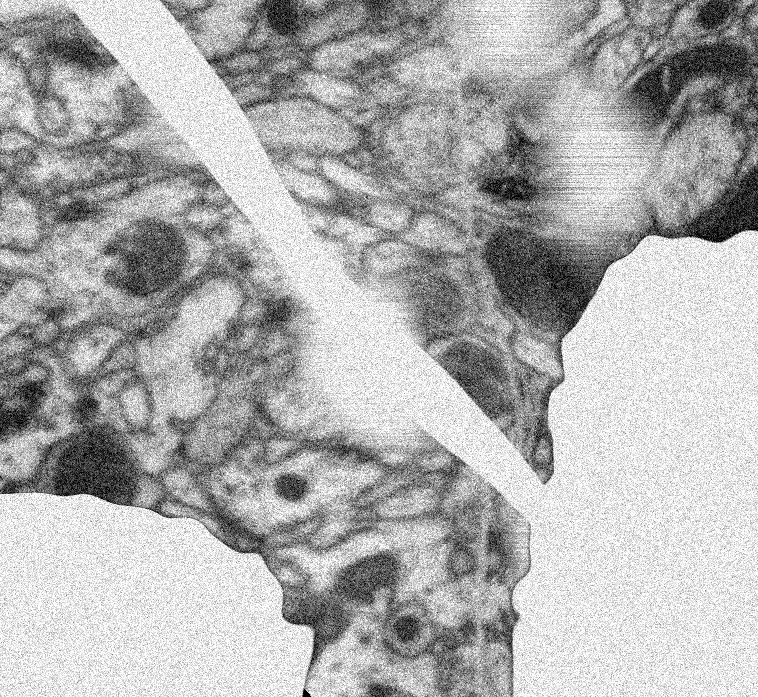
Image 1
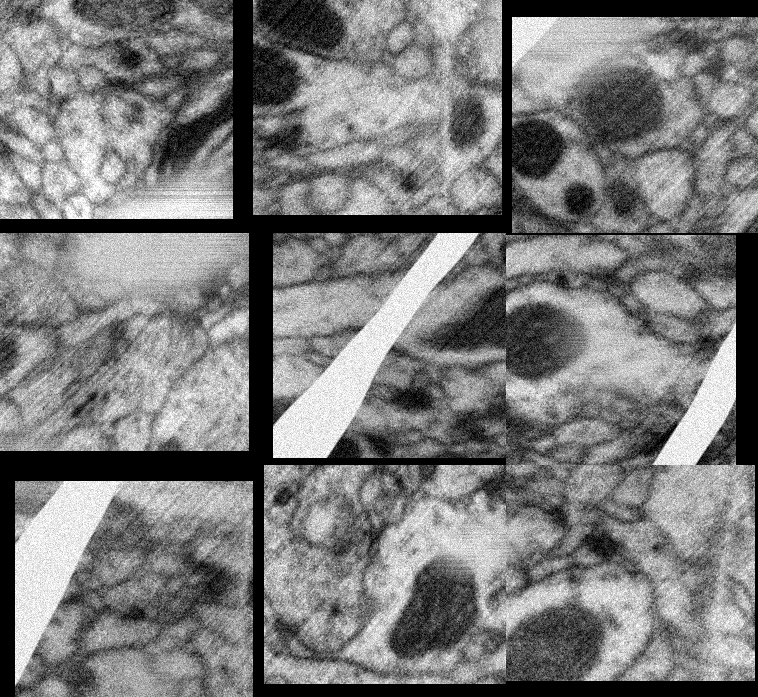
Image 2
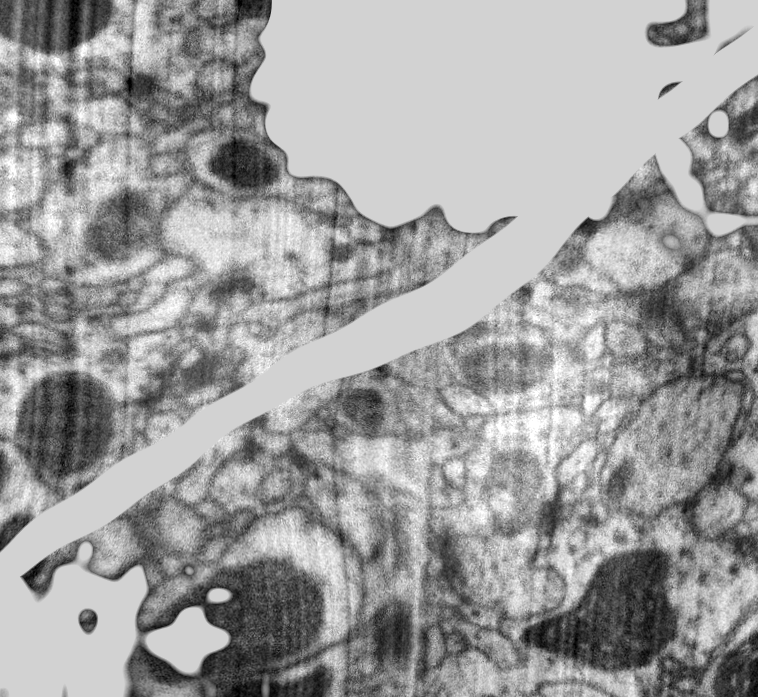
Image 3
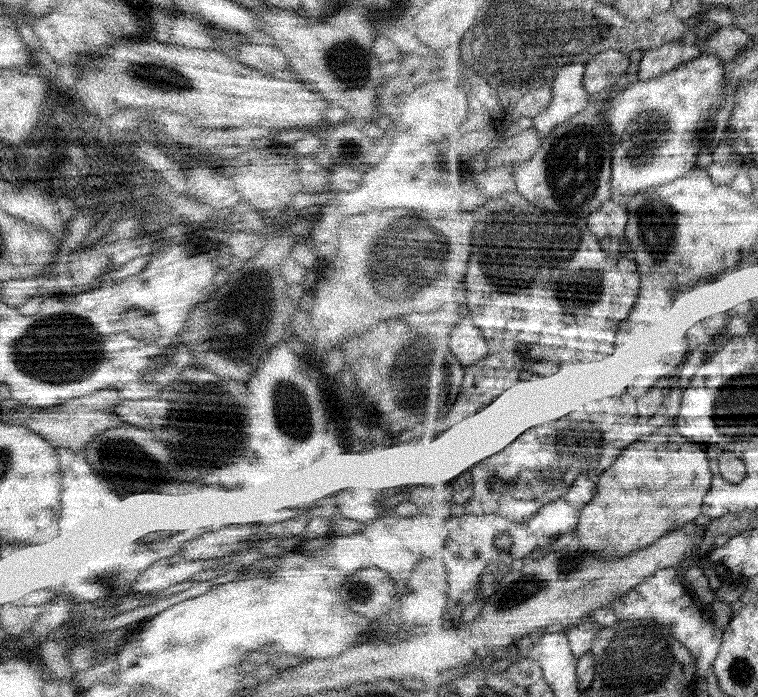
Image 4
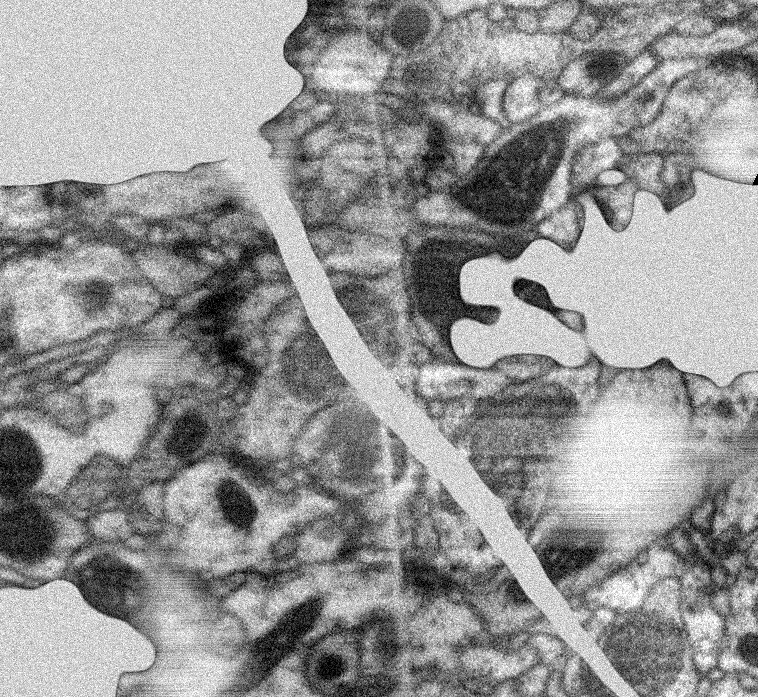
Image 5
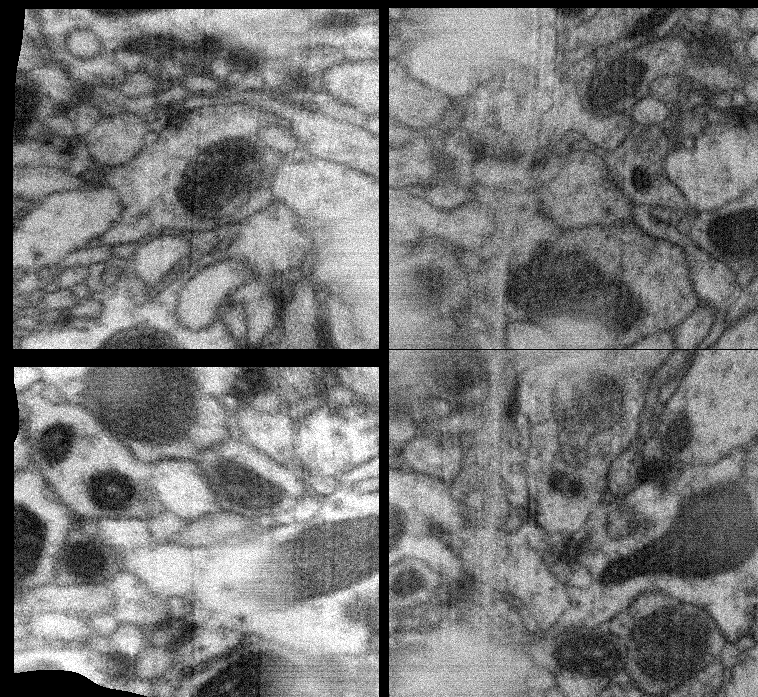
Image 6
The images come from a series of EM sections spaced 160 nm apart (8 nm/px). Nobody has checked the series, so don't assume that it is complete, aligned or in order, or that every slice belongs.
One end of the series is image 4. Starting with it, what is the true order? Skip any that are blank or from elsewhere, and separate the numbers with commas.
4, 5, 1, 6, 3, 2

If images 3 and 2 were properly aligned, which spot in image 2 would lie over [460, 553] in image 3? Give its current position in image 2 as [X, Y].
[280, 591]

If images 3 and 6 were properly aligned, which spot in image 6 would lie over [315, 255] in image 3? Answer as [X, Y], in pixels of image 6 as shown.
[399, 221]

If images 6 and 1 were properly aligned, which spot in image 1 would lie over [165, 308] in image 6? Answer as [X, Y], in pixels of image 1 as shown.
[108, 401]

